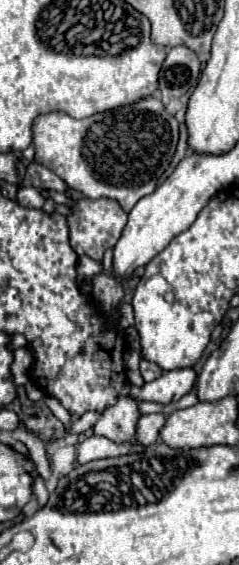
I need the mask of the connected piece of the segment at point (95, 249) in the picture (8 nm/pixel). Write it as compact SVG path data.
M79 198L79 200L75 200L71 214L67 216L71 248L79 256L89 256L89 258L101 262L103 254L117 244L117 238L121 238L125 222L127 222L127 212L115 200L109 200L109 198L99 198L99 200Z

